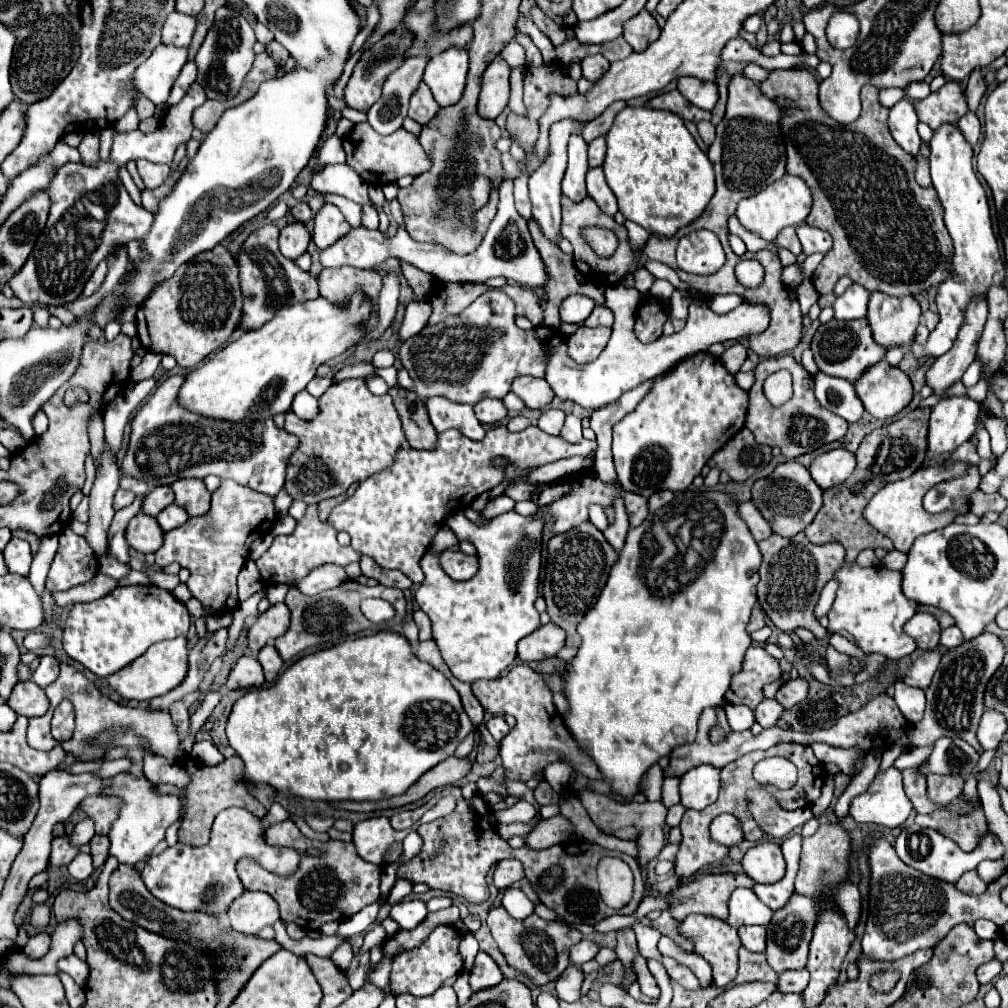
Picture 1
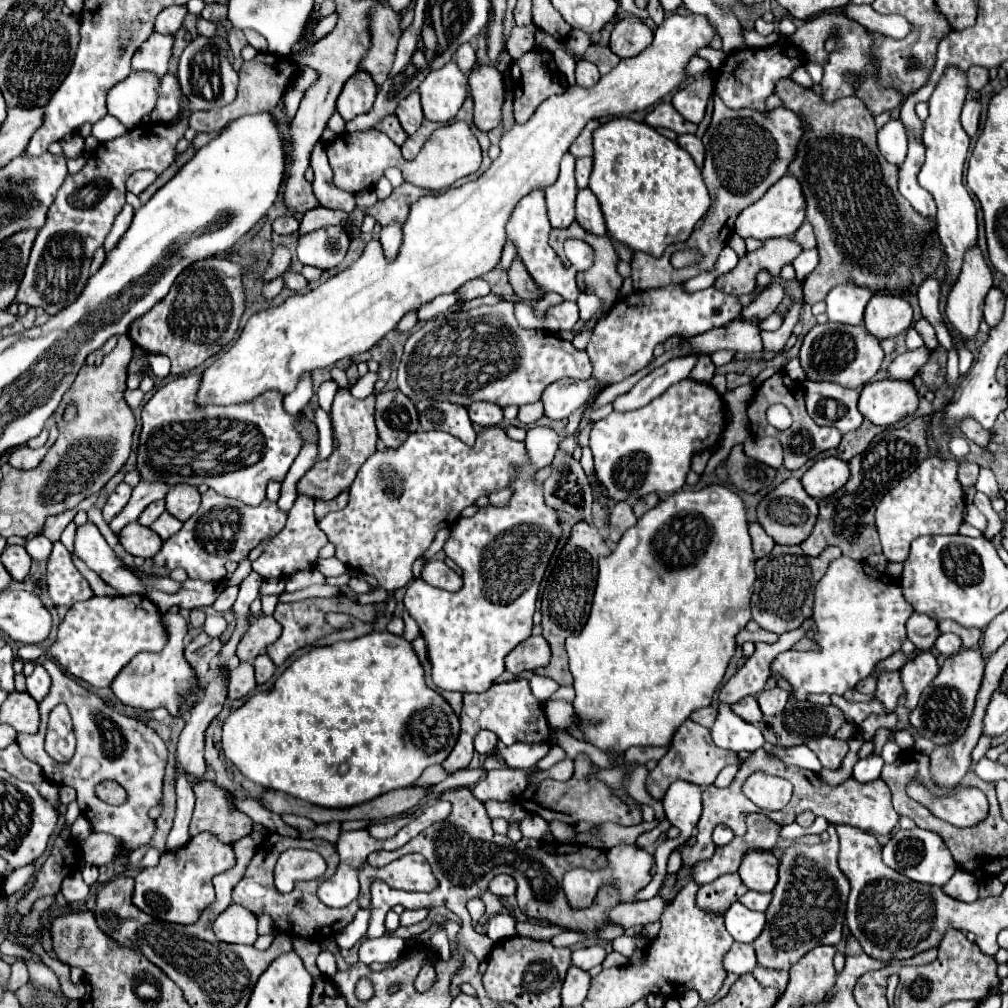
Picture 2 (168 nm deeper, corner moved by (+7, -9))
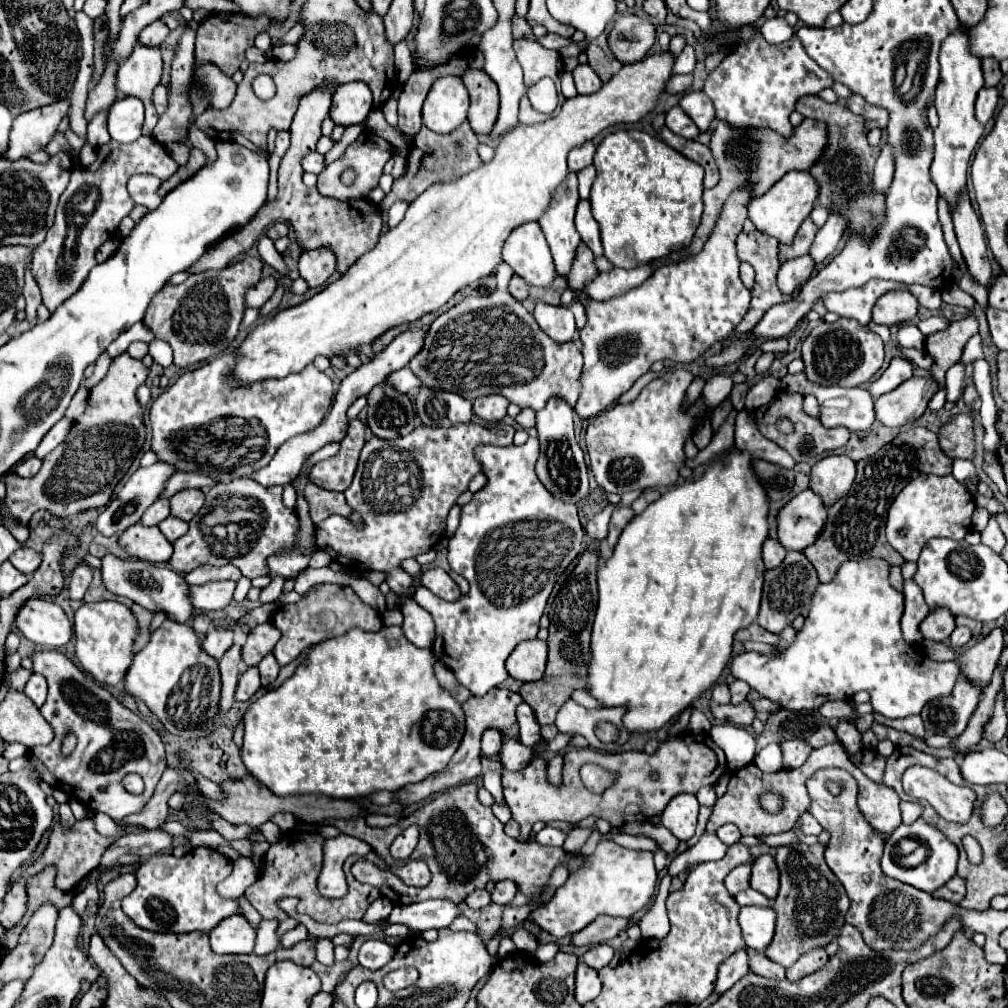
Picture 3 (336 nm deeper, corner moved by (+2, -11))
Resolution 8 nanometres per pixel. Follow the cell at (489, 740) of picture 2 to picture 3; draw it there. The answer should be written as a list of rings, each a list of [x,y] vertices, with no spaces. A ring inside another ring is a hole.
[[[486,730],[482,734],[482,754],[484,756],[496,756],[502,748],[502,734],[498,730]]]

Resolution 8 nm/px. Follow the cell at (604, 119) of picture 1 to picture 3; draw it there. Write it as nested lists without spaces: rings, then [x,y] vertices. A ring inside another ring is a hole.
[[[586,140],[582,146],[572,148],[570,154],[568,154],[568,168],[574,170],[574,172],[578,172],[580,168],[590,166],[590,164],[592,164],[594,150],[596,150],[596,146],[594,146],[592,140]]]

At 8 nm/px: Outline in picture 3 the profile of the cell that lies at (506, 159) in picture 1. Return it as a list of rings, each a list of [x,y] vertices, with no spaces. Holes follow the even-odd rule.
[[[682,34],[672,36],[666,52],[648,54],[640,62],[626,64],[622,70],[612,76],[602,88],[594,94],[578,94],[566,100],[558,116],[548,118],[532,126],[516,126],[500,138],[496,156],[492,162],[486,162],[482,168],[472,170],[470,174],[458,178],[456,182],[434,184],[424,190],[410,206],[404,220],[380,236],[378,244],[360,256],[338,280],[328,284],[322,292],[304,300],[298,306],[276,312],[258,324],[246,340],[236,350],[236,366],[232,378],[244,386],[270,378],[286,378],[292,372],[302,372],[316,356],[334,358],[344,350],[360,350],[372,346],[386,330],[404,324],[416,322],[424,314],[440,310],[460,288],[478,284],[482,278],[488,278],[496,266],[502,262],[502,244],[518,224],[538,220],[550,206],[554,190],[564,182],[568,174],[568,152],[608,126],[622,122],[638,122],[650,114],[660,96],[666,92],[666,84],[672,78],[672,68],[676,56],[684,50],[686,38]]]

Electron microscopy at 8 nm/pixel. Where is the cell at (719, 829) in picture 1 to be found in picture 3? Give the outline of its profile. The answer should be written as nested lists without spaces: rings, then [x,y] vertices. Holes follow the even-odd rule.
[[[726,824],[726,826],[722,826],[722,828],[718,828],[718,832],[716,832],[716,836],[724,842],[724,844],[734,844],[734,842],[738,842],[740,840],[740,830],[734,826],[734,824]]]

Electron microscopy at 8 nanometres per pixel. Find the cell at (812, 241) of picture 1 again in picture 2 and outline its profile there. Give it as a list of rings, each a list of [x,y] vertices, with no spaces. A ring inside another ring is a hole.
[[[805,220],[801,224],[801,228],[795,232],[795,242],[799,242],[803,248],[815,248],[817,246],[817,240],[815,240],[815,234],[813,234],[813,226]]]

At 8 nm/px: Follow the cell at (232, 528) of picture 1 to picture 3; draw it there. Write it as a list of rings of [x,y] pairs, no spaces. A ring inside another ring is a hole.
[[[232,480],[230,484],[216,484],[206,494],[206,502],[200,512],[190,520],[190,530],[174,542],[174,554],[168,560],[172,570],[190,572],[204,564],[224,566],[228,562],[240,566],[246,578],[256,578],[266,574],[266,556],[278,552],[278,548],[290,548],[294,544],[294,532],[298,530],[298,516],[294,510],[282,504],[282,486],[262,486],[254,480]]]

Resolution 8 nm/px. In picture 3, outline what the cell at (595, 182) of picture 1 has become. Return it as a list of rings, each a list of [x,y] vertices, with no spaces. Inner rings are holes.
[[[580,200],[576,210],[576,230],[580,232],[582,240],[588,244],[588,248],[594,252],[594,256],[602,256],[602,240],[600,240],[600,228],[598,222],[592,216],[592,208],[588,200]]]

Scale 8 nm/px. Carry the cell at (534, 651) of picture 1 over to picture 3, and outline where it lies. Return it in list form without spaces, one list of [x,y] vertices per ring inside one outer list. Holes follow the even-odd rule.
[[[528,640],[518,644],[514,652],[506,660],[506,670],[512,678],[522,682],[534,682],[544,676],[548,658],[548,646],[544,640]]]

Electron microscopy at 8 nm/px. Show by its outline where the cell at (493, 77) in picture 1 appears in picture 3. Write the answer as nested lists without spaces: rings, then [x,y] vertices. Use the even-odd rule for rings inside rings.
[[[468,68],[462,80],[470,94],[470,126],[478,134],[490,134],[498,120],[498,86],[484,70]]]

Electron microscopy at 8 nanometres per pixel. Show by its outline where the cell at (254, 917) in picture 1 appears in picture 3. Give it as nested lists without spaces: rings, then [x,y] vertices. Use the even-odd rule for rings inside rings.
[[[240,914],[222,920],[210,932],[212,950],[218,954],[250,954],[254,950],[254,942],[256,942],[256,930]]]

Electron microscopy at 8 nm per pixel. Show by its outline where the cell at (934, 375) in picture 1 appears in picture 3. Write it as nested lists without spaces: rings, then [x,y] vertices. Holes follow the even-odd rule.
[[[968,194],[962,196],[962,200],[958,202],[958,208],[952,212],[952,220],[954,220],[954,230],[958,236],[958,244],[962,248],[970,278],[976,284],[988,288],[992,282],[992,266],[986,254],[988,250],[986,250],[984,230],[970,204]]]

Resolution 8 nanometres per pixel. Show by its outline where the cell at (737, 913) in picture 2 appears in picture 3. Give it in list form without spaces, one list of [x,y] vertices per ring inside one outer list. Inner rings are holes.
[[[744,906],[738,914],[738,924],[746,946],[756,952],[764,952],[774,936],[774,920],[776,916],[772,908]]]

